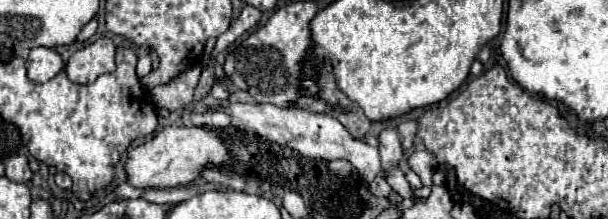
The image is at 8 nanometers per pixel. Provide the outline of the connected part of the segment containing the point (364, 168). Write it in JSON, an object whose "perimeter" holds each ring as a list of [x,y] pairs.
{"perimeter":[[[230,104],[228,108],[222,108],[232,116],[232,124],[240,130],[256,132],[272,142],[278,142],[280,146],[288,146],[296,152],[300,152],[306,158],[322,158],[322,160],[338,160],[346,158],[352,162],[352,166],[360,172],[360,176],[366,182],[372,182],[380,172],[380,154],[378,148],[372,148],[356,138],[352,138],[344,126],[334,120],[330,114],[318,114],[310,110],[294,110],[294,108],[278,108],[272,104]]]}

